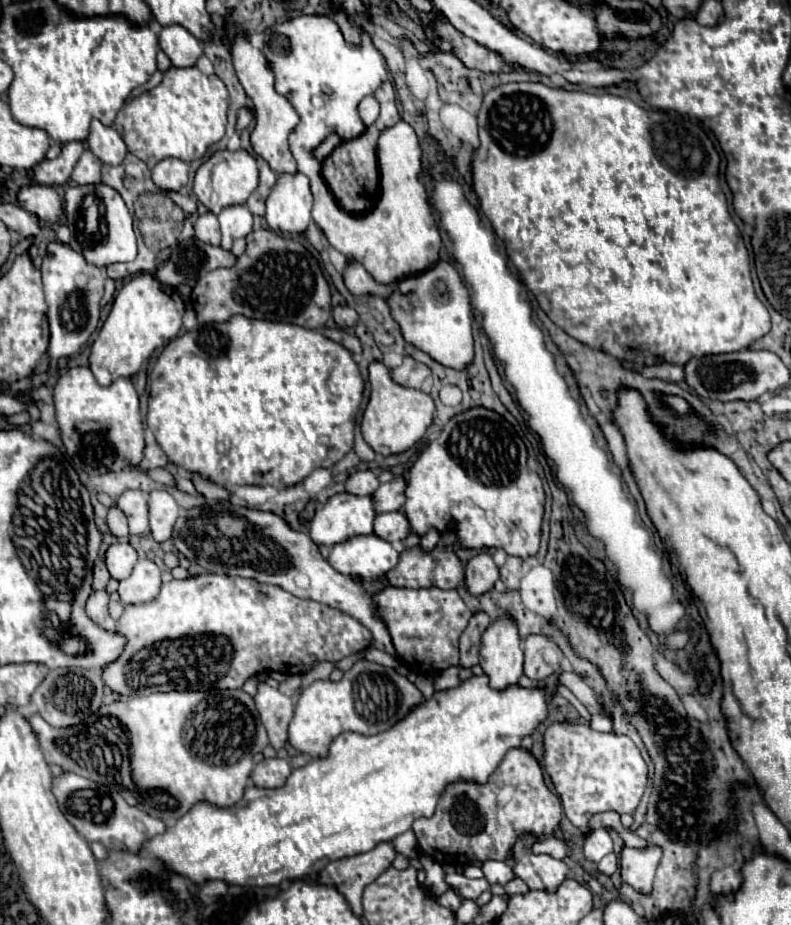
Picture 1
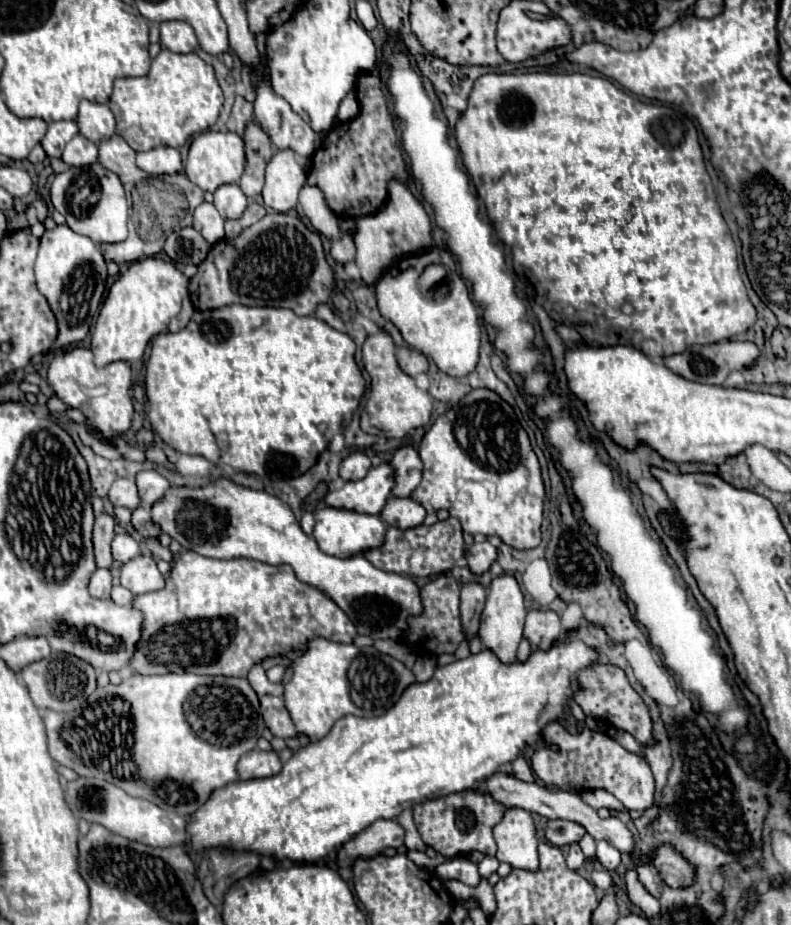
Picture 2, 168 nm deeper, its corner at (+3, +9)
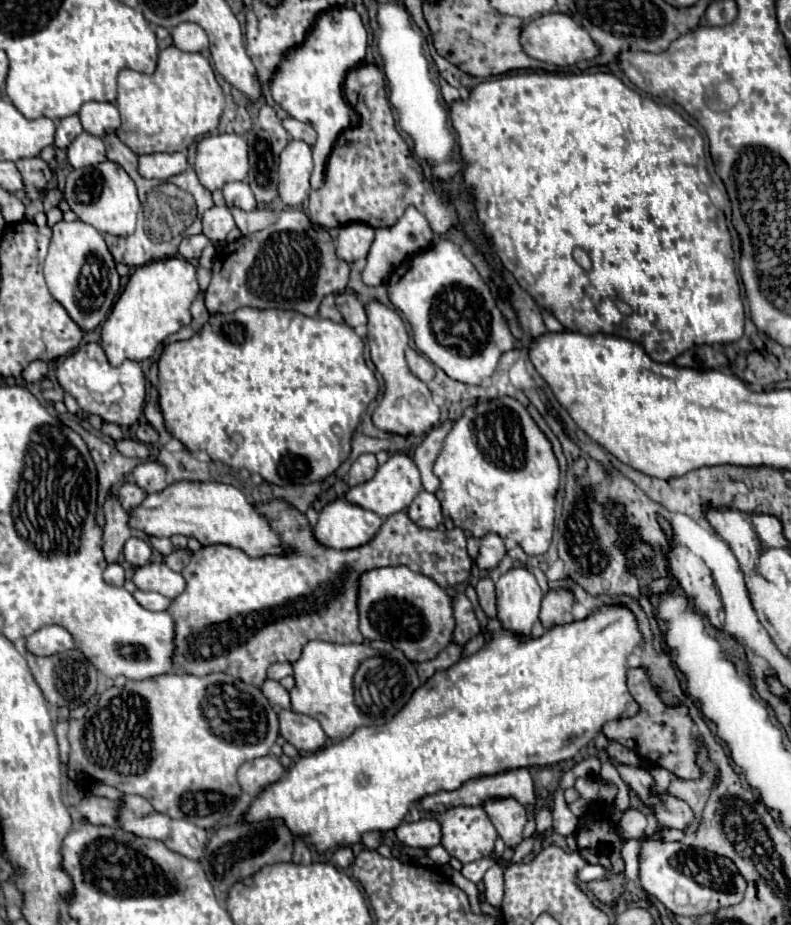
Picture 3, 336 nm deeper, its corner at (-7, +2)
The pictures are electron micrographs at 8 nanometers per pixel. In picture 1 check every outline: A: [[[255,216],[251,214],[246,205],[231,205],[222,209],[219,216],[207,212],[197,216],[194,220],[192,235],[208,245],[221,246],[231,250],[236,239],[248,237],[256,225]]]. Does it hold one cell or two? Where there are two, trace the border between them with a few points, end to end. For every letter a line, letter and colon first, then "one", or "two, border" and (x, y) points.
A: two, border (218, 216), (217, 221), (221, 234), (220, 245)

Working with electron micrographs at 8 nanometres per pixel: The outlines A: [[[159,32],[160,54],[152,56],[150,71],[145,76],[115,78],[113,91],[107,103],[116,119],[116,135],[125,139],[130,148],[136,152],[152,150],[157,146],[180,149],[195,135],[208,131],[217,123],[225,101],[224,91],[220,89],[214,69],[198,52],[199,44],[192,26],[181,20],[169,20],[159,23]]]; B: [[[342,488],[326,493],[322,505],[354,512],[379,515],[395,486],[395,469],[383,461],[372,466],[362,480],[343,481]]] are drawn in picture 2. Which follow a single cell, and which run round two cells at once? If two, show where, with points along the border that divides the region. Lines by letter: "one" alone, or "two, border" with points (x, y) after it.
A: two, border (160, 47), (162, 46), (178, 53), (197, 51)
B: one

